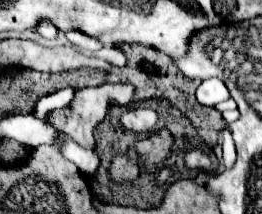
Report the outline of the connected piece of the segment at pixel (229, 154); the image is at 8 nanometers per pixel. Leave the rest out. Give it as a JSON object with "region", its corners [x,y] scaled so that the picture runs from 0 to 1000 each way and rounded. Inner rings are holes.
{"region":[[[870,598],[851,603],[840,617],[840,631],[851,654],[851,668],[847,668],[851,743],[855,743],[863,785],[874,790],[889,776],[889,762],[901,748],[901,692]]]}

